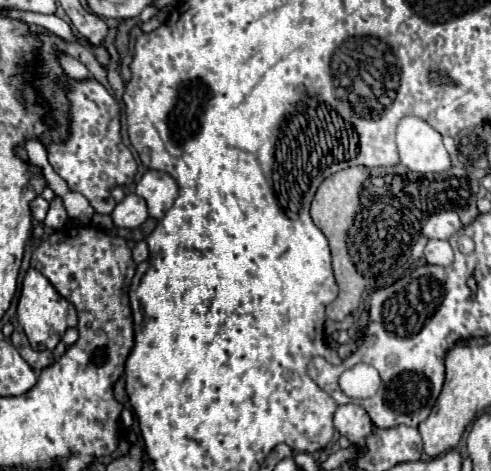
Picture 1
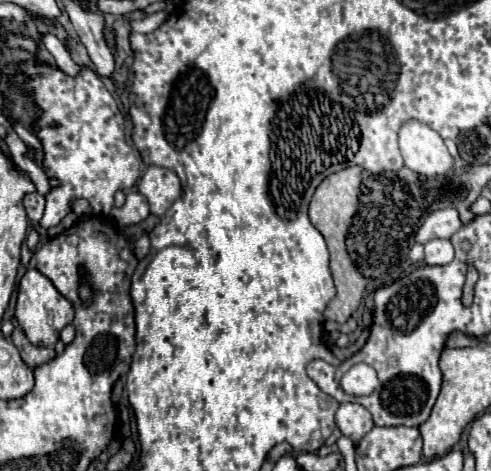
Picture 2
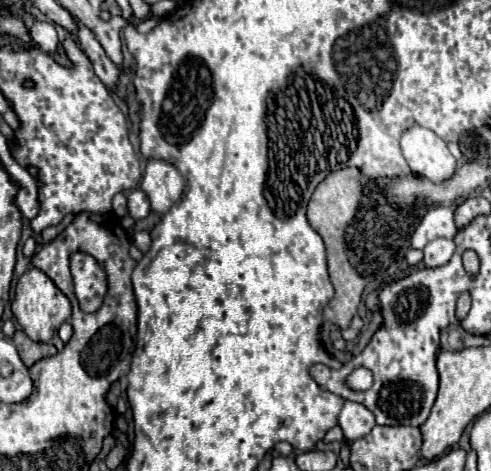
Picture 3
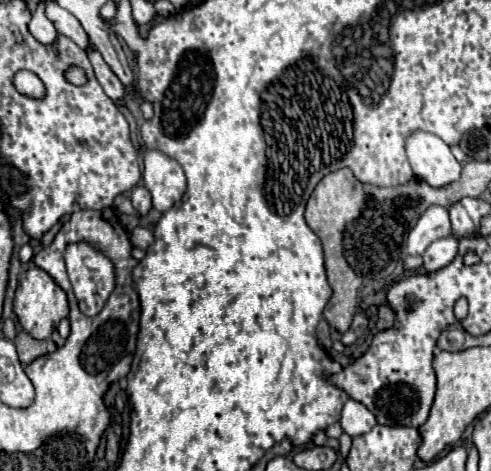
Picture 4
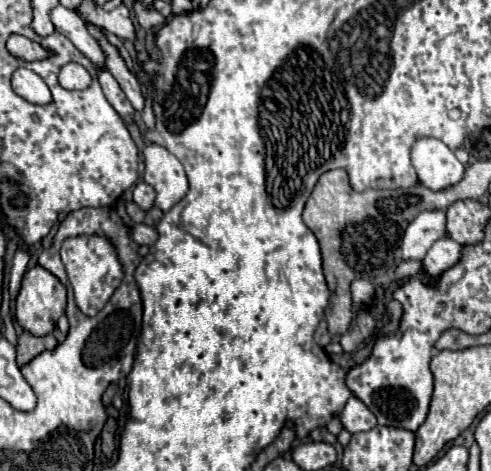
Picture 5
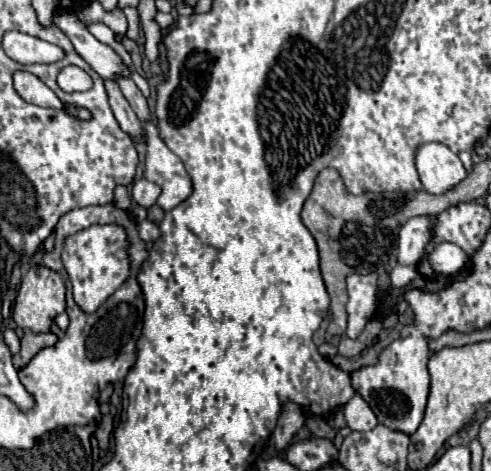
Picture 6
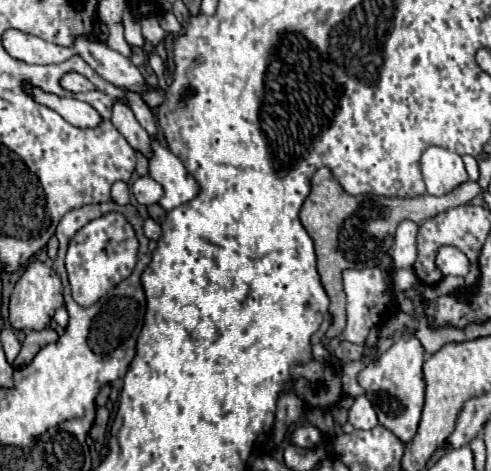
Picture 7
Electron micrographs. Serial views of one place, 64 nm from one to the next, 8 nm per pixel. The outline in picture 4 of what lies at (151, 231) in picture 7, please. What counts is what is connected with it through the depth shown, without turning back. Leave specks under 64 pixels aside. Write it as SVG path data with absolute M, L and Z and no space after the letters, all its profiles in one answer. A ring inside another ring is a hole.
M138 226L138 228L134 228L134 230L132 230L130 240L132 240L132 244L134 244L134 246L138 246L138 248L146 250L146 248L154 242L154 236L152 236L152 232L150 232L148 228Z

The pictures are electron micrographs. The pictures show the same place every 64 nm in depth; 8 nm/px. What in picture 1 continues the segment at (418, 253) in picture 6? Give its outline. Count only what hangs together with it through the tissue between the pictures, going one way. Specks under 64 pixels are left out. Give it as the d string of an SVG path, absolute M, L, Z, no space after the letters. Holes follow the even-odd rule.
M440 212L430 216L430 220L424 224L422 232L428 238L442 238L448 240L452 234L456 234L462 228L460 218L454 212Z

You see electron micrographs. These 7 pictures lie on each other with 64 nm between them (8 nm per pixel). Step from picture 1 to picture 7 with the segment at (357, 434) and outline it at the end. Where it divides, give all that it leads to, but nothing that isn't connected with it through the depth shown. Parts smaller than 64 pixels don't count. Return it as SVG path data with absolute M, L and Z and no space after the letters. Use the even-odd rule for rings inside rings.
M366 396L354 398L354 404L348 410L348 422L356 430L372 430L378 424L376 412L374 412L374 408Z

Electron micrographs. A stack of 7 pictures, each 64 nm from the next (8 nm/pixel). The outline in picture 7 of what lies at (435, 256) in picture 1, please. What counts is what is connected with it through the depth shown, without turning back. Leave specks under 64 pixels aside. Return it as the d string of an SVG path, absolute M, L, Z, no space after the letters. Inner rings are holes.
M442 246L436 254L436 268L444 274L444 276L466 276L470 270L470 262L464 256L464 252L460 252L456 246Z

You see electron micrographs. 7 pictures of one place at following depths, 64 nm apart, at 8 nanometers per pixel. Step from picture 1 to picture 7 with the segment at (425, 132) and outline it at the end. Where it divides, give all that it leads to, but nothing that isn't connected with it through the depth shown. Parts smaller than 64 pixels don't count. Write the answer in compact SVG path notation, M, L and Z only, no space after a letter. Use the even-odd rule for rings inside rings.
M428 146L420 158L426 192L442 196L468 180L464 162L456 152L440 146Z

